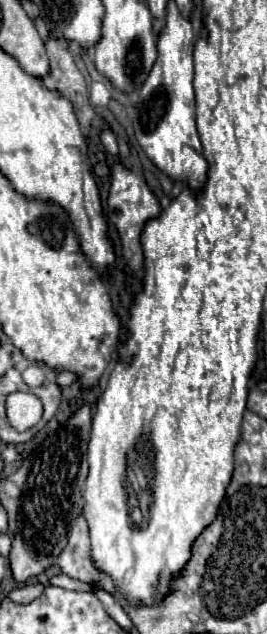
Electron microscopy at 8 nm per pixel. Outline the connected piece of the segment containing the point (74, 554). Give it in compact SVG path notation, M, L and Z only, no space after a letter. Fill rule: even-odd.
M79 515L75 519L75 523L71 527L69 543L65 545L63 553L57 557L57 565L61 567L61 571L65 575L87 581L87 583L99 583L101 589L105 589L105 591L109 591L111 595L117 597L113 581L105 573L97 571L91 563L91 557L89 557L89 531L87 531L87 523L85 523L83 515Z

